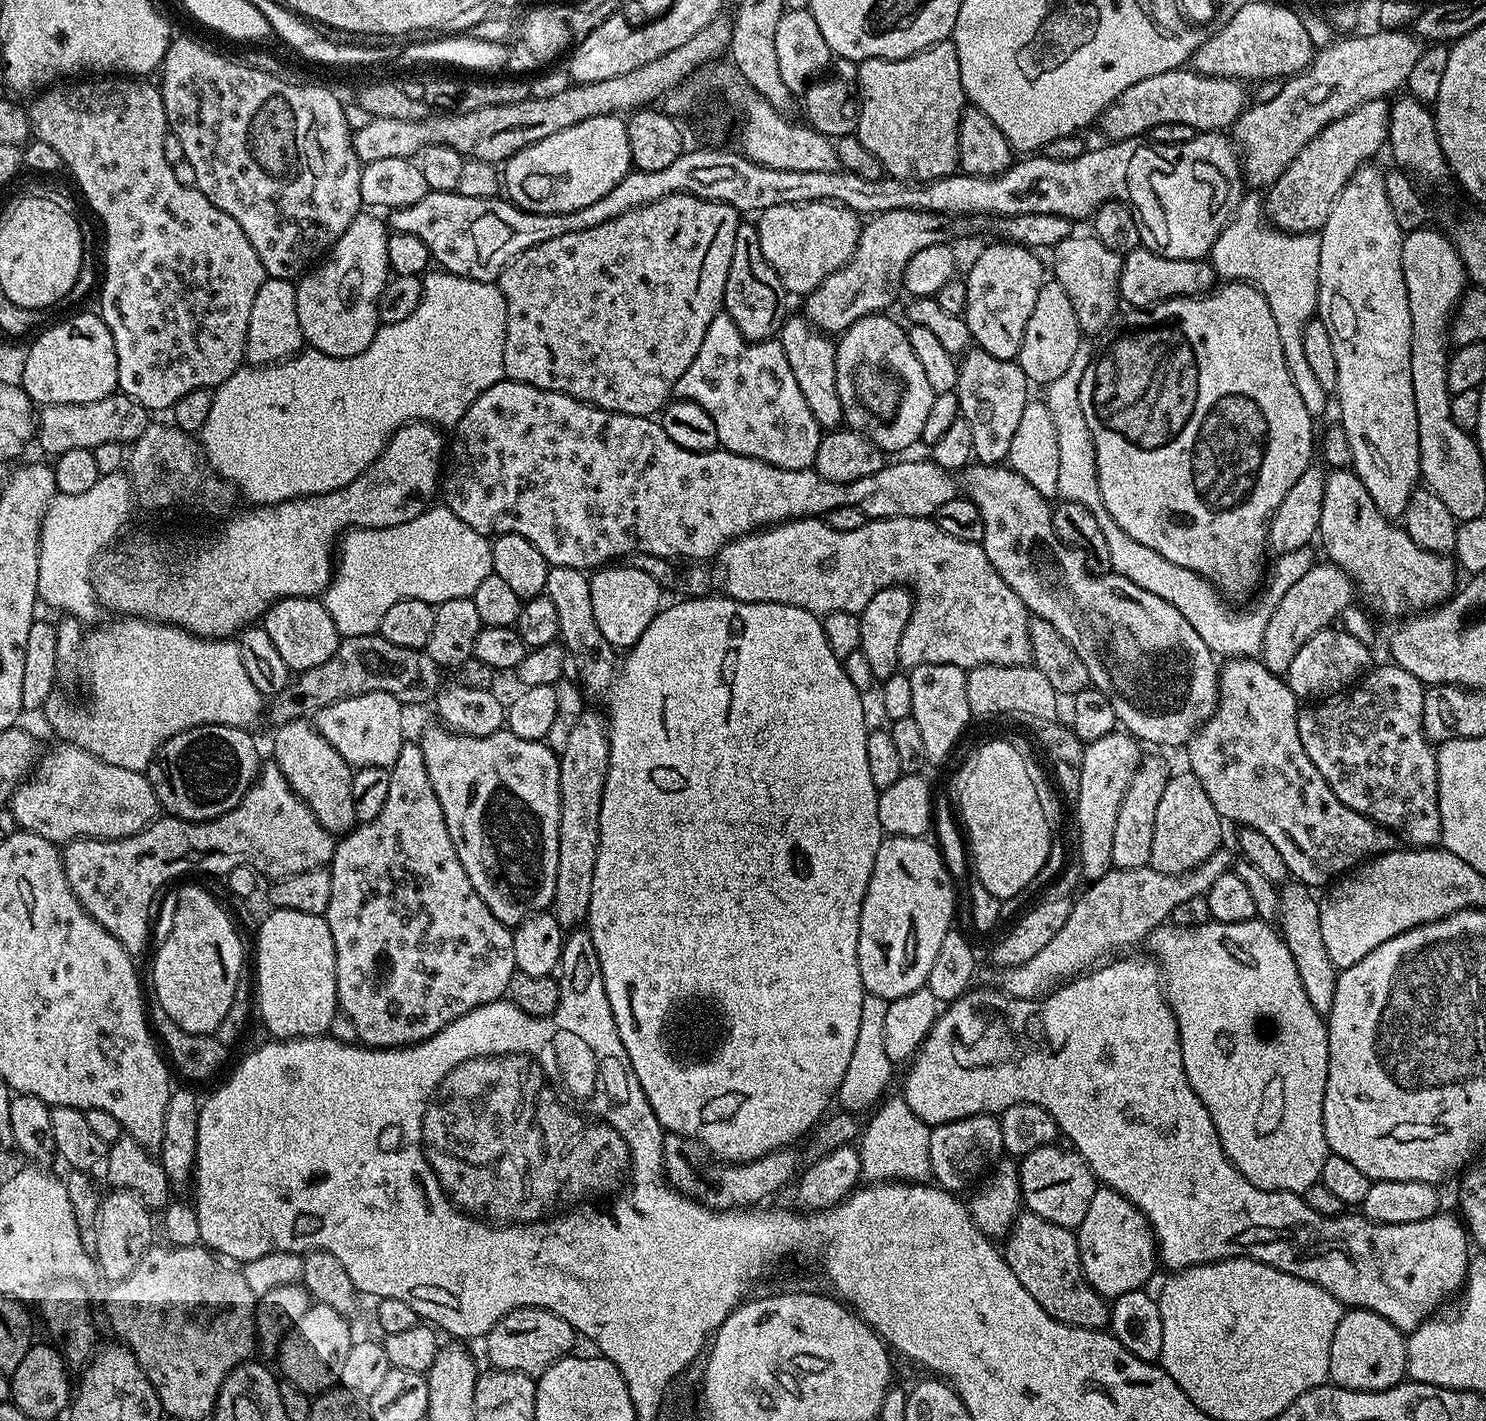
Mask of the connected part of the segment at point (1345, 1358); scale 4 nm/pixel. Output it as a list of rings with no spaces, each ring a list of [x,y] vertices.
[[[1353,1308],[1345,1311],[1344,1317],[1338,1322],[1338,1330],[1334,1330],[1334,1342],[1330,1342],[1330,1370],[1328,1375],[1331,1383],[1337,1388],[1349,1388],[1351,1392],[1383,1392],[1385,1388],[1393,1388],[1395,1384],[1401,1383],[1405,1379],[1408,1371],[1408,1345],[1406,1343],[1405,1333],[1399,1332],[1390,1322],[1386,1322],[1386,1318],[1382,1318],[1382,1314],[1374,1314],[1365,1308]]]

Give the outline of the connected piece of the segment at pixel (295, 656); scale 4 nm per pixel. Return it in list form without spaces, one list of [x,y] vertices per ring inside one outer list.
[[[286,596],[269,607],[262,617],[262,627],[274,642],[282,662],[293,673],[299,674],[320,666],[334,654],[341,642],[341,634],[334,626],[328,607],[311,596]]]

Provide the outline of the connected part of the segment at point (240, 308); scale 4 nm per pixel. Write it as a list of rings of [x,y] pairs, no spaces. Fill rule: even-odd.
[[[84,78],[81,84],[72,84],[76,82],[64,82],[59,86],[49,86],[35,97],[36,101],[32,105],[27,105],[26,111],[28,120],[32,123],[32,132],[42,142],[46,142],[46,146],[54,146],[54,150],[58,150],[58,154],[62,158],[62,162],[67,171],[72,171],[72,176],[76,179],[78,187],[84,191],[84,196],[88,199],[90,207],[96,211],[98,219],[104,223],[104,274],[102,270],[102,280],[104,276],[104,285],[99,285],[100,290],[100,309],[98,315],[103,320],[104,325],[110,330],[110,334],[114,338],[114,350],[118,358],[118,388],[121,393],[130,398],[134,398],[143,408],[155,410],[155,408],[171,409],[174,402],[178,402],[178,398],[182,398],[182,394],[190,394],[190,390],[198,390],[199,388],[210,388],[215,390],[222,382],[226,382],[226,378],[230,378],[230,374],[234,374],[245,363],[246,349],[248,347],[248,323],[250,322],[250,306],[254,302],[254,294],[258,294],[258,288],[262,286],[262,282],[266,279],[266,273],[262,262],[258,258],[258,254],[254,250],[254,246],[250,246],[250,238],[246,238],[246,234],[242,234],[242,226],[238,226],[238,222],[234,222],[234,218],[230,218],[230,214],[226,214],[222,210],[218,210],[218,206],[214,206],[210,202],[210,198],[206,198],[206,194],[202,194],[200,189],[195,186],[183,184],[176,177],[177,169],[170,162],[166,162],[166,154],[162,154],[162,138],[168,128],[168,120],[164,117],[164,100],[160,97],[160,89],[154,85],[150,85],[140,78]]]

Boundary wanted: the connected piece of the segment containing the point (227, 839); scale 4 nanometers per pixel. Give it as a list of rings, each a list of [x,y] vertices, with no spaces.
[[[275,762],[261,767],[259,777],[252,789],[245,794],[238,808],[230,810],[213,820],[182,820],[179,816],[161,815],[138,834],[121,840],[69,840],[62,848],[64,877],[78,902],[102,926],[116,938],[129,956],[139,958],[148,948],[148,911],[156,891],[167,880],[184,876],[187,872],[213,872],[223,877],[230,869],[245,864],[258,874],[264,872],[268,878],[279,878],[290,874],[302,874],[302,870],[314,870],[331,865],[337,841],[333,833],[326,831],[314,818],[314,814],[294,794],[292,787],[284,781],[284,775]]]

